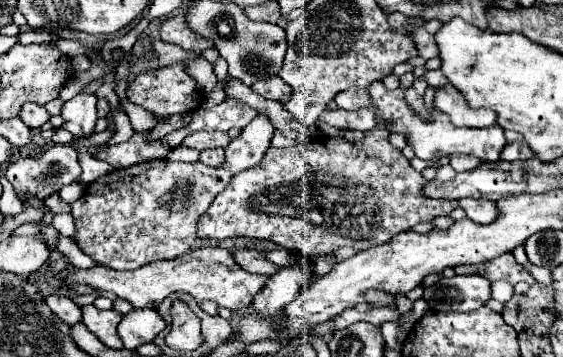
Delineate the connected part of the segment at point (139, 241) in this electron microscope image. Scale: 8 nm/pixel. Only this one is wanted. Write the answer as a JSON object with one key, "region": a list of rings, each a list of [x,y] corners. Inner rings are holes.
{"region":[[[260,113],[242,129],[242,133],[236,139],[230,141],[230,145],[226,147],[226,161],[218,169],[202,165],[202,161],[184,163],[184,161],[170,161],[170,159],[154,159],[154,161],[136,163],[126,169],[116,169],[92,181],[86,187],[86,195],[82,195],[78,201],[72,203],[78,247],[86,255],[90,255],[96,263],[106,265],[110,269],[138,269],[152,261],[176,259],[184,255],[196,241],[198,217],[210,207],[214,197],[226,189],[226,185],[234,175],[258,165],[258,161],[270,147],[272,133],[274,133],[274,127],[270,119]]]}

